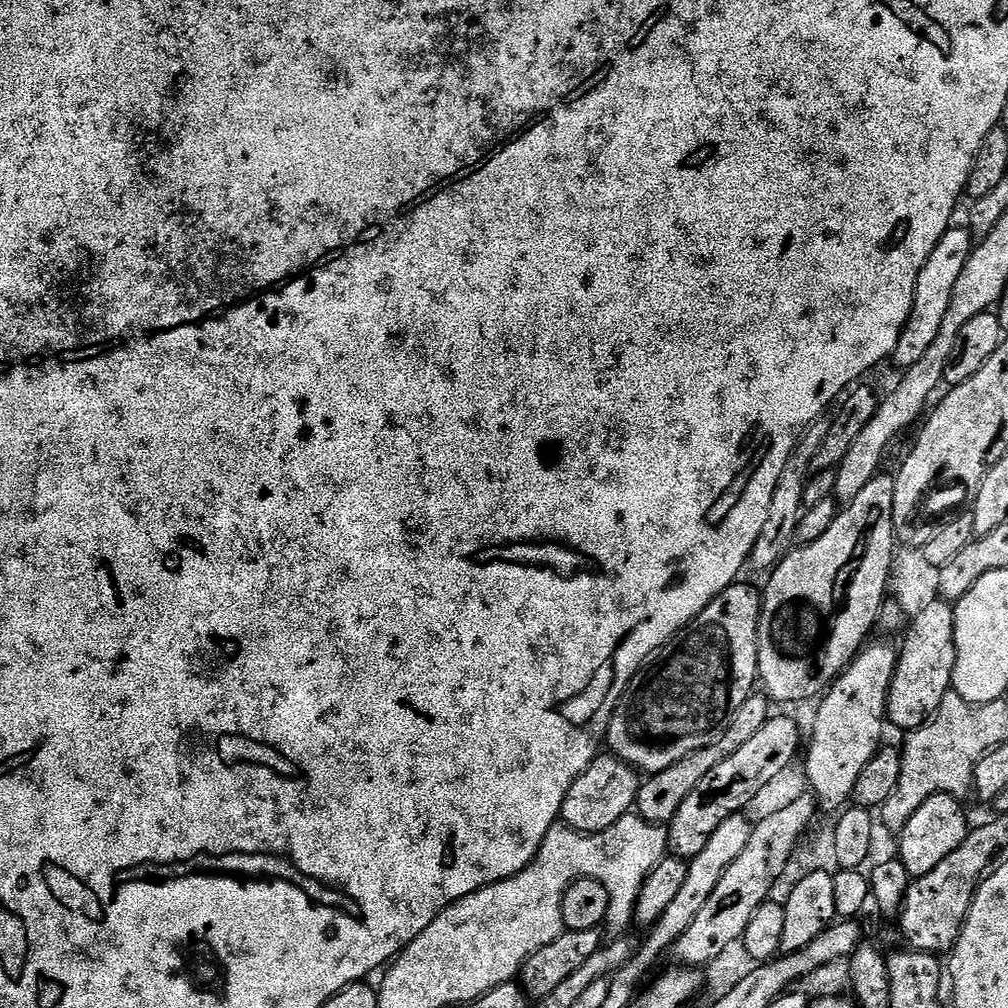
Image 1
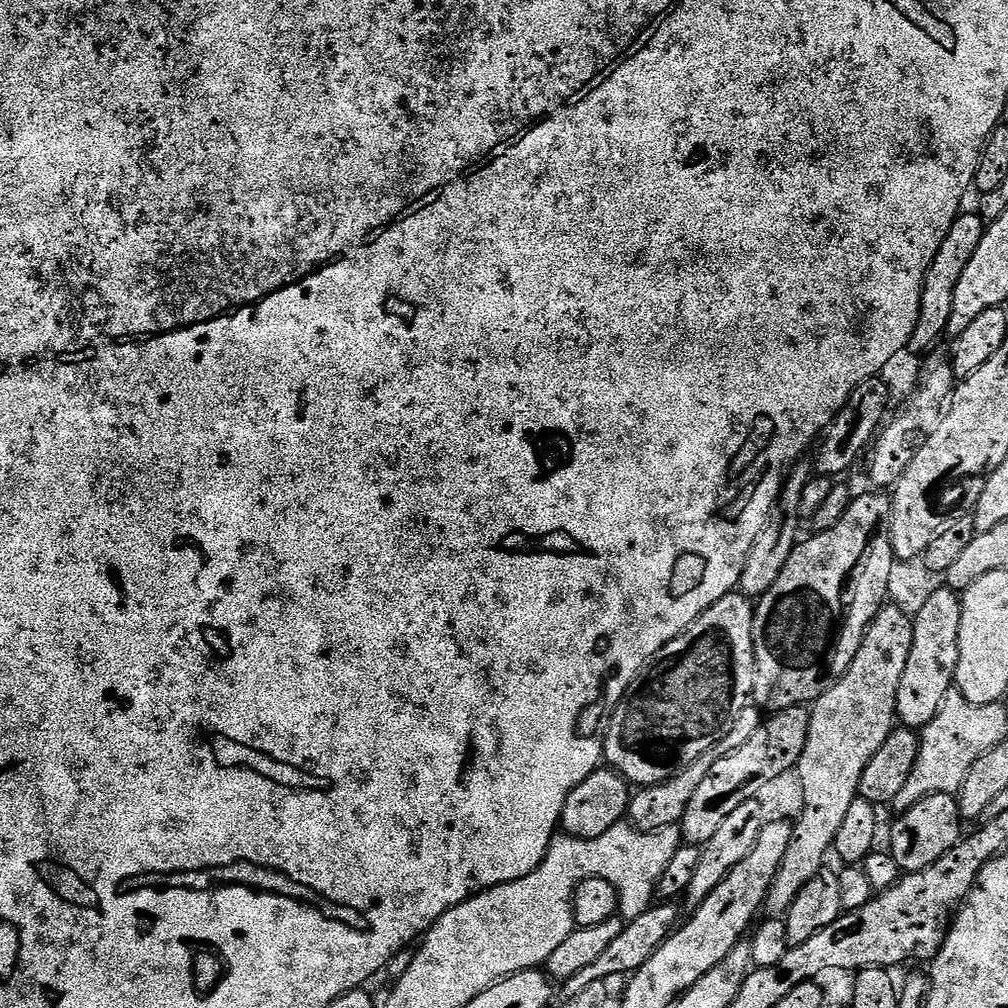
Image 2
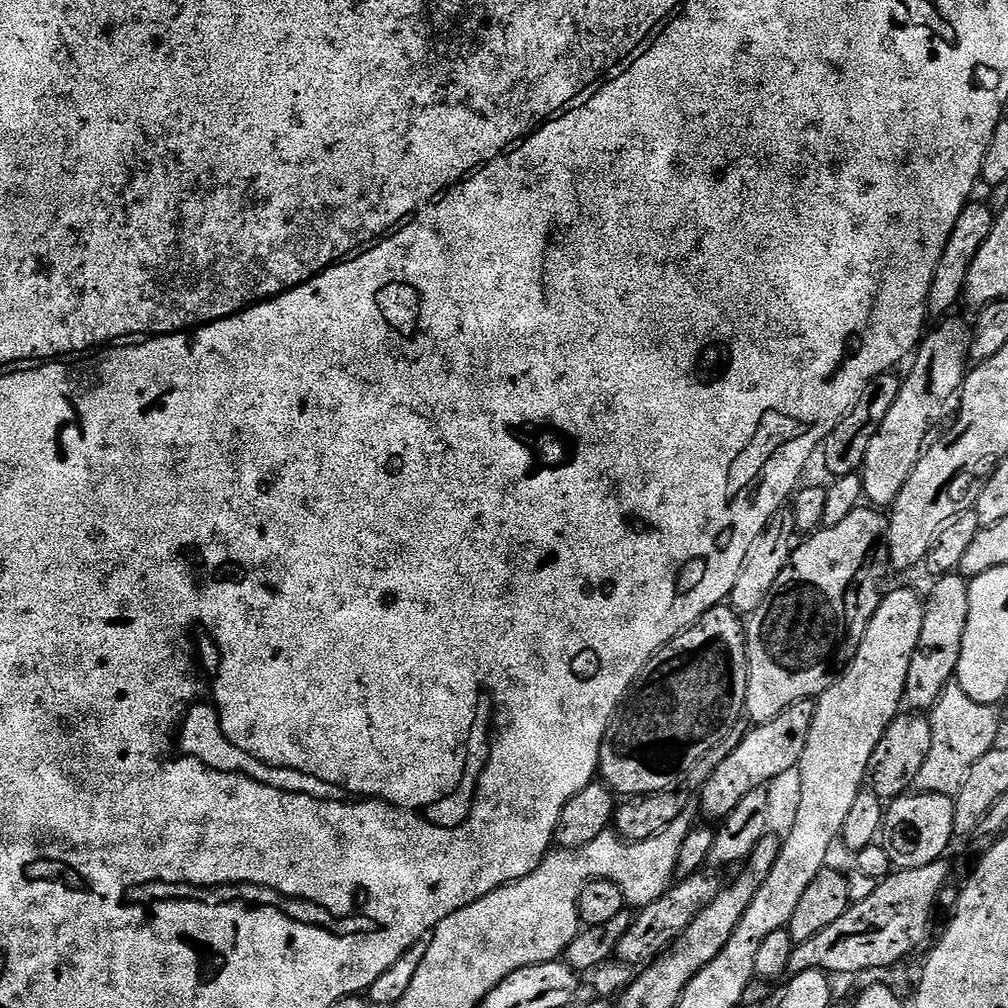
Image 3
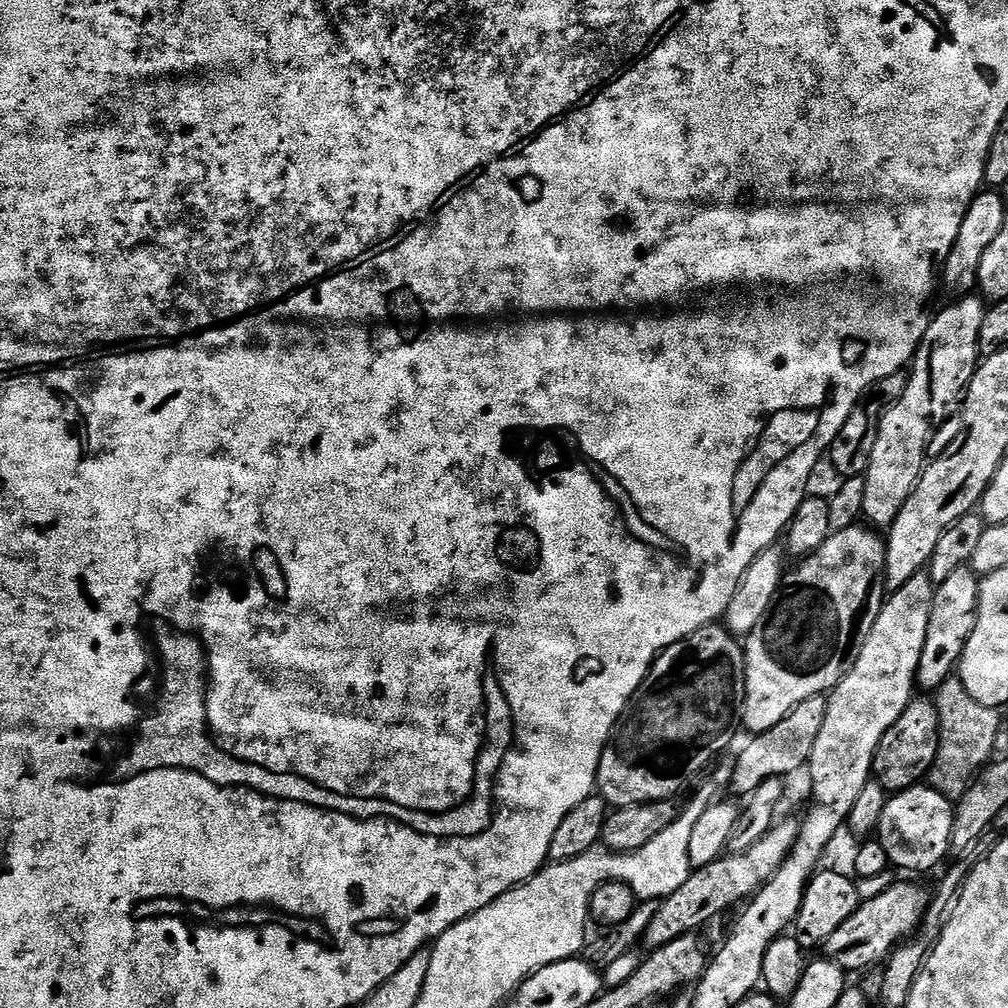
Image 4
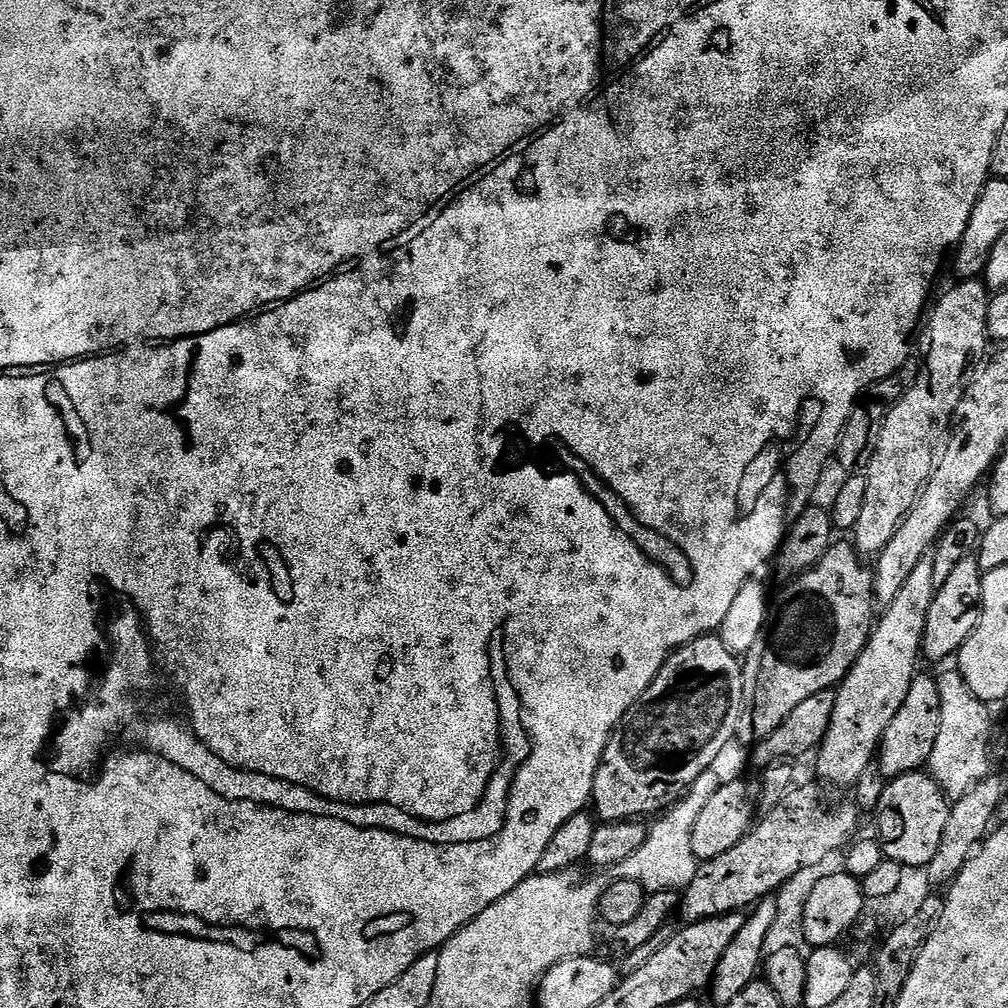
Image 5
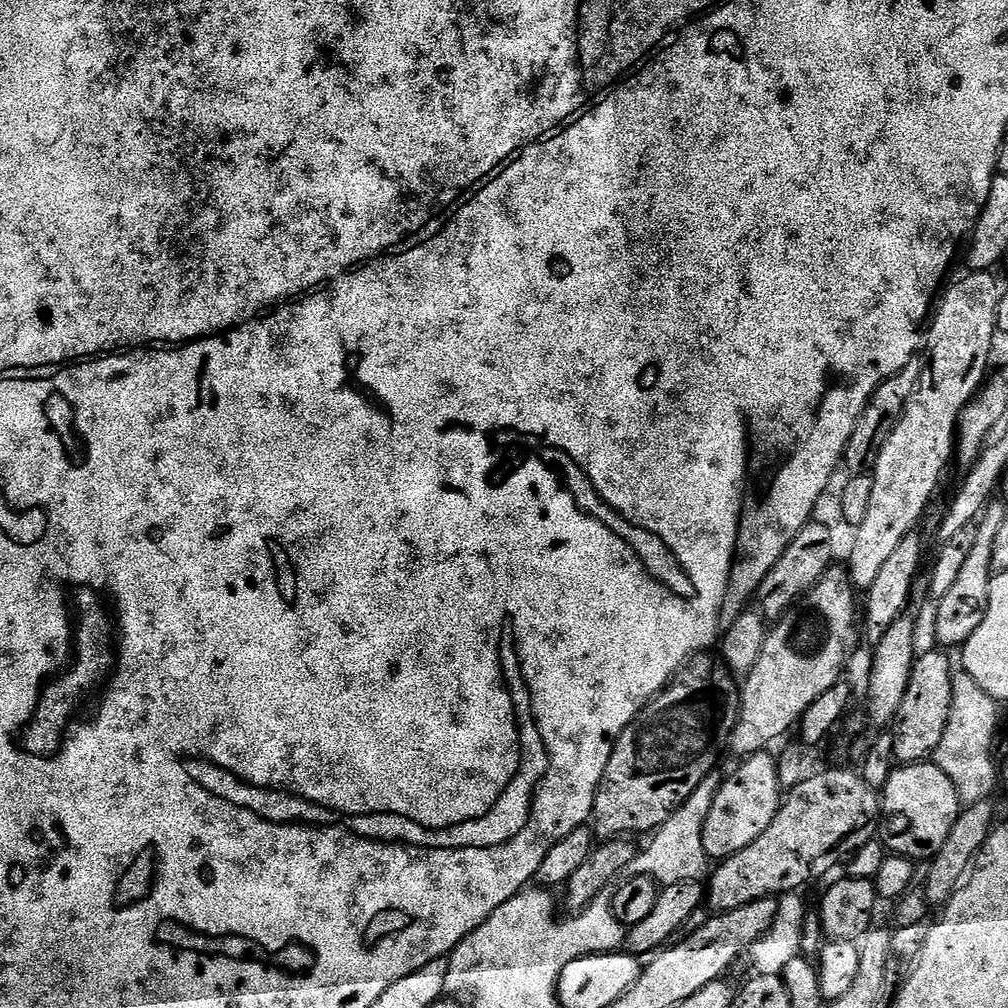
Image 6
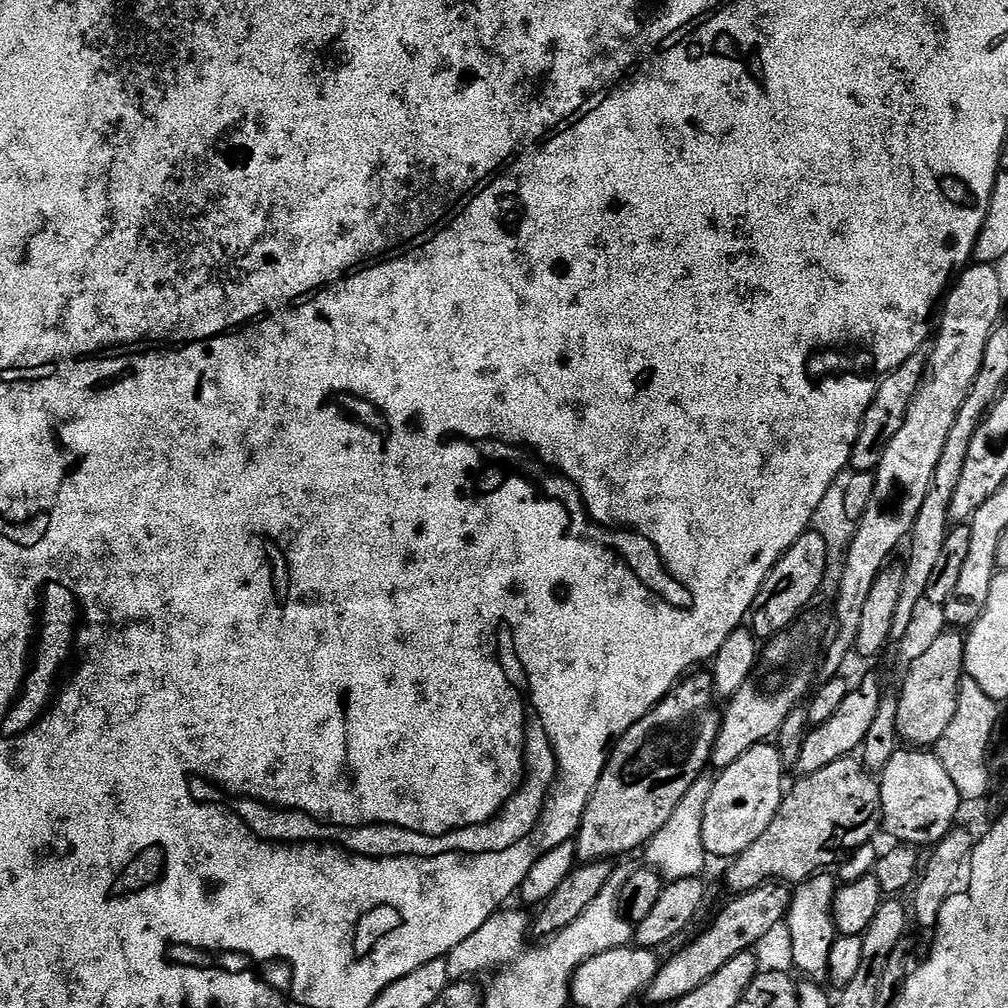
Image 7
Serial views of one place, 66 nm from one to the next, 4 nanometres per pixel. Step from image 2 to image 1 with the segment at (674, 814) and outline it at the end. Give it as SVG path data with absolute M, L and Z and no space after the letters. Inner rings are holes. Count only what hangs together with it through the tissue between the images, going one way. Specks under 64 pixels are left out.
M767 695L748 696L746 702L742 702L742 706L734 714L734 718L730 722L726 734L722 734L722 738L718 738L713 744L702 750L691 752L686 758L682 758L682 762L674 762L674 766L670 766L668 770L649 775L641 783L636 795L634 808L639 816L648 824L663 826L671 824L674 814L678 814L678 806L682 806L682 802L686 802L686 794L690 794L690 790L694 790L694 786L698 786L698 782L702 782L702 778L706 778L706 774L710 774L710 770L714 770L714 766L718 766L718 762L730 758L730 754L734 754L734 750L738 750L746 742L750 742L750 738L754 738L754 734L758 734L758 730L762 730L762 726L770 718L768 707L770 707L770 701Z

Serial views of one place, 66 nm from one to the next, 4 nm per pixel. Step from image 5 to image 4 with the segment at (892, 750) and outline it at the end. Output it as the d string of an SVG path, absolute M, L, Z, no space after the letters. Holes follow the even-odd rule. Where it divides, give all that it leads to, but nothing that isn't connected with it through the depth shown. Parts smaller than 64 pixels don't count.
M913 698L898 714L898 722L882 734L882 742L878 742L878 750L872 759L872 776L889 794L901 792L906 788L915 788L931 773L940 745L940 715L936 709L936 701L932 698L920 700Z

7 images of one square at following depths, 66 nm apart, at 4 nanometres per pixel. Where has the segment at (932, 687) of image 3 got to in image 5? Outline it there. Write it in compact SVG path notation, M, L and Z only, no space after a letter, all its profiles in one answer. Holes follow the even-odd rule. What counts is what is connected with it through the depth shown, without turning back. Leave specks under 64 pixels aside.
M969 558L958 562L958 567L946 578L946 583L936 589L934 602L930 602L930 614L926 614L924 627L923 659L933 660L940 664L959 653L960 648L974 634L980 621L980 605L982 603L982 586L984 577L980 571L979 559Z

